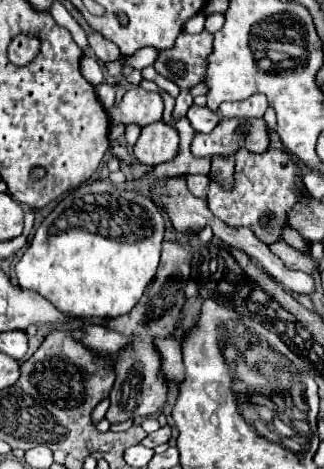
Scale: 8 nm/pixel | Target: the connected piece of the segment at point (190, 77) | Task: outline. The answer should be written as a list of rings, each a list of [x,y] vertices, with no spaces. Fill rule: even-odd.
[[[203,31],[199,35],[181,33],[171,49],[159,53],[155,61],[155,71],[169,81],[177,83],[181,93],[177,97],[177,119],[187,113],[193,105],[193,97],[189,89],[203,81],[205,75],[205,57],[213,49],[213,35]]]

